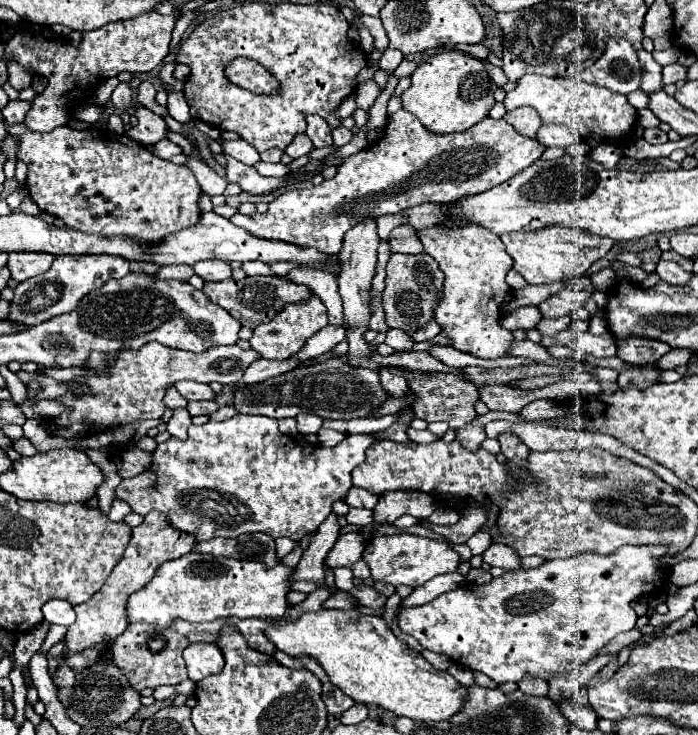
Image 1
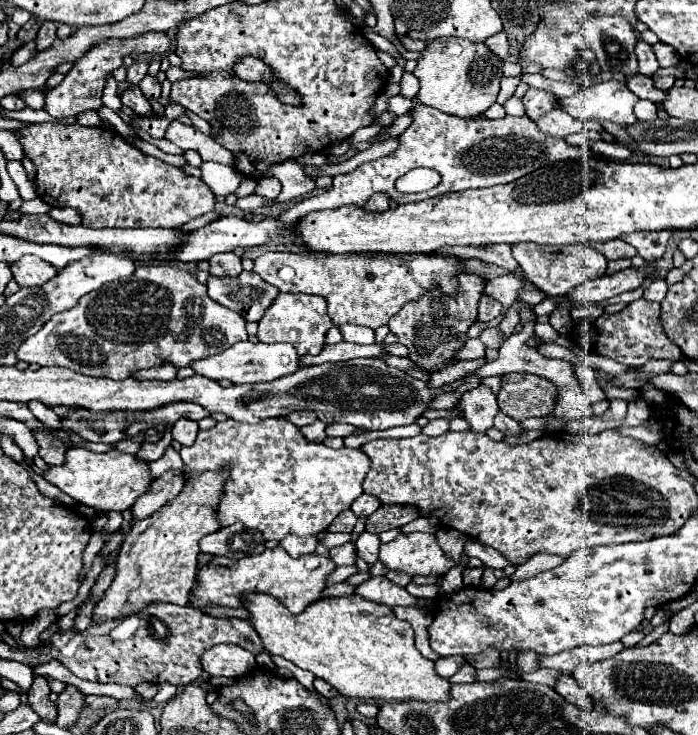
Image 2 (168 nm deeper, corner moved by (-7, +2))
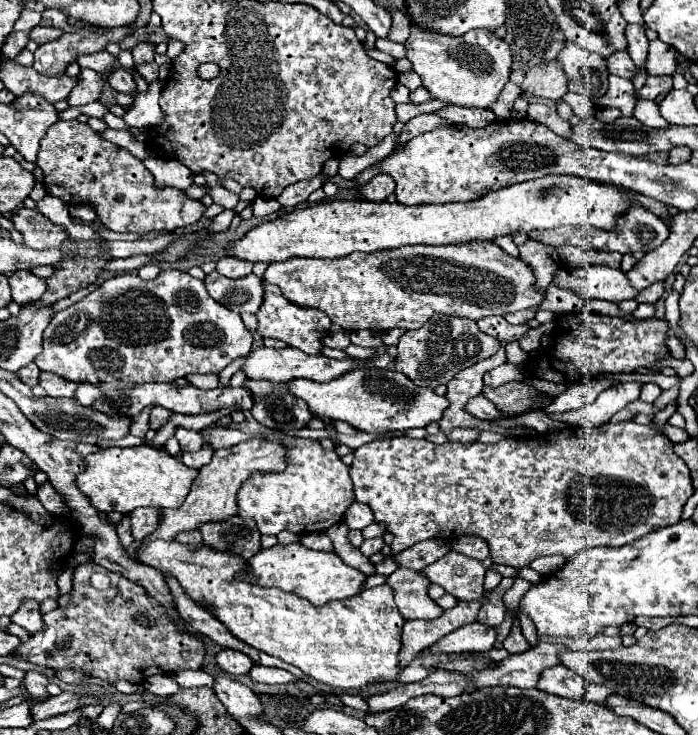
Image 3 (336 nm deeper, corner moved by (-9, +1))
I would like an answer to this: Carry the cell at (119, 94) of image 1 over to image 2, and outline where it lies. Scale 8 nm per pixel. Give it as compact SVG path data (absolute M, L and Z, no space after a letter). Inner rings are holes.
M136 61L136 63L132 63L130 67L128 67L128 83L130 85L138 85L140 83L140 79L144 77L148 73L148 61Z

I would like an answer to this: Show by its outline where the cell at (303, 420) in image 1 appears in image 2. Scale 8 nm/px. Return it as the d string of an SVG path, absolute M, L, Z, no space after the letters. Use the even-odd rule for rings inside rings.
M292 411L284 419L294 423L296 427L304 427L304 425L310 425L310 423L316 421L316 413L312 413L312 411Z

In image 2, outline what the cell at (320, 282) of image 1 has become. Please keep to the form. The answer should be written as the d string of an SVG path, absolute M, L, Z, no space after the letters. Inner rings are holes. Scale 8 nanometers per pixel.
M340 325L342 337L350 343L374 343L374 331L362 325Z

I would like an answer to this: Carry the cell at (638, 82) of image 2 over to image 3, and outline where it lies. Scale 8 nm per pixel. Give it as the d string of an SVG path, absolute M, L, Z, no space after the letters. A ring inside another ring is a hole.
M616 52L606 62L608 62L608 72L614 76L622 76L626 80L632 80L636 76L636 66L630 60L628 52Z

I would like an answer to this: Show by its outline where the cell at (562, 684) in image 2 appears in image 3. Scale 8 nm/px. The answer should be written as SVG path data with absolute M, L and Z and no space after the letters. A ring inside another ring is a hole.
M562 664L554 668L546 668L540 674L536 688L554 696L570 698L570 700L582 700L586 694L586 682L582 680L582 676L578 676L576 672L570 672L570 668Z

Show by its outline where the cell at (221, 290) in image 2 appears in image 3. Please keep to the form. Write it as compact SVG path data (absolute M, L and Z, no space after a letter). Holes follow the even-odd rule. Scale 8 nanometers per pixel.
M212 272L206 276L204 284L208 294L222 306L230 308L232 312L256 314L258 308L262 306L264 282L256 274L244 276L240 280L230 280L218 272Z

